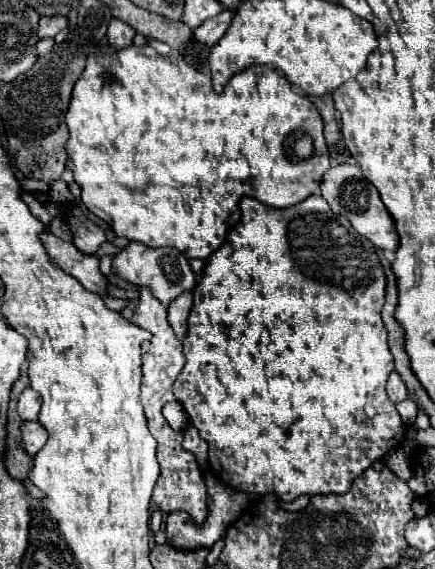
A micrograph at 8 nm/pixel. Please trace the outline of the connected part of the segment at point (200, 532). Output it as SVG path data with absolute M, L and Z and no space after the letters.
M205 476L207 482L207 502L209 502L209 516L205 518L203 526L197 526L193 522L193 518L187 512L171 512L167 518L167 542L179 550L193 550L193 548L211 548L221 536L225 536L229 524L233 524L233 520L237 520L237 516L243 510L243 504L247 502L247 494L245 492L237 492L233 488L227 488L227 484L221 484L215 476Z

